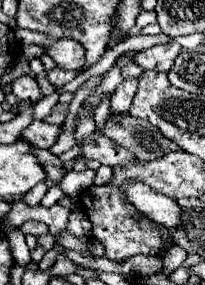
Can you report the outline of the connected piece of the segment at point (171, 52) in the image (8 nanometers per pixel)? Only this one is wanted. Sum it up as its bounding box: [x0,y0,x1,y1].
[135,43,181,71]

